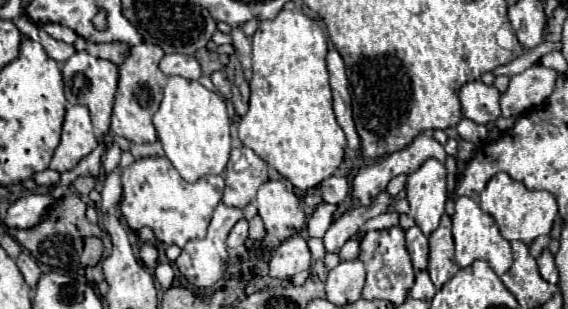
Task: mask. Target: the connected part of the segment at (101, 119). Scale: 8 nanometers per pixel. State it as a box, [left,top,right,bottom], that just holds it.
[62,52,118,138]

